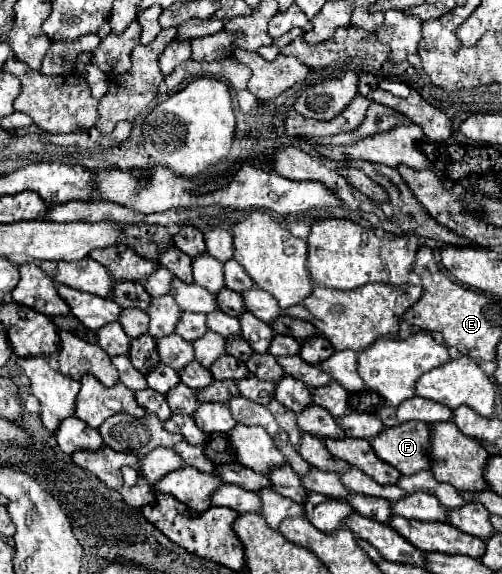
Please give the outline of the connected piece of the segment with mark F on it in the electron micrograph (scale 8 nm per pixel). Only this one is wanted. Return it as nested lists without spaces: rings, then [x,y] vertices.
[[[415,420],[393,428],[385,426],[381,434],[371,438],[375,454],[401,474],[415,474],[425,468],[429,470],[429,444],[431,428]]]

